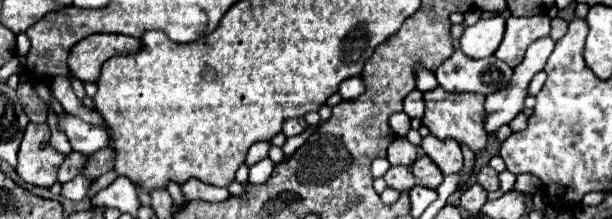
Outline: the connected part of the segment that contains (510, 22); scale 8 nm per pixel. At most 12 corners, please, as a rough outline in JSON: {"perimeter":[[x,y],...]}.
{"perimeter":[[548,16],[506,20],[496,58],[516,68],[536,38]]}

